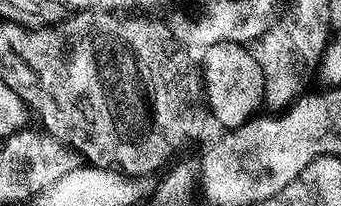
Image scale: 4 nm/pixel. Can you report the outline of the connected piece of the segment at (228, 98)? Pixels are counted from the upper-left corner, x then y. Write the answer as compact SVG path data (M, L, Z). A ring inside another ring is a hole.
M217 42L202 49L201 75L205 89L205 103L210 115L224 129L241 127L252 119L263 103L263 80L256 53L250 47L237 42Z

